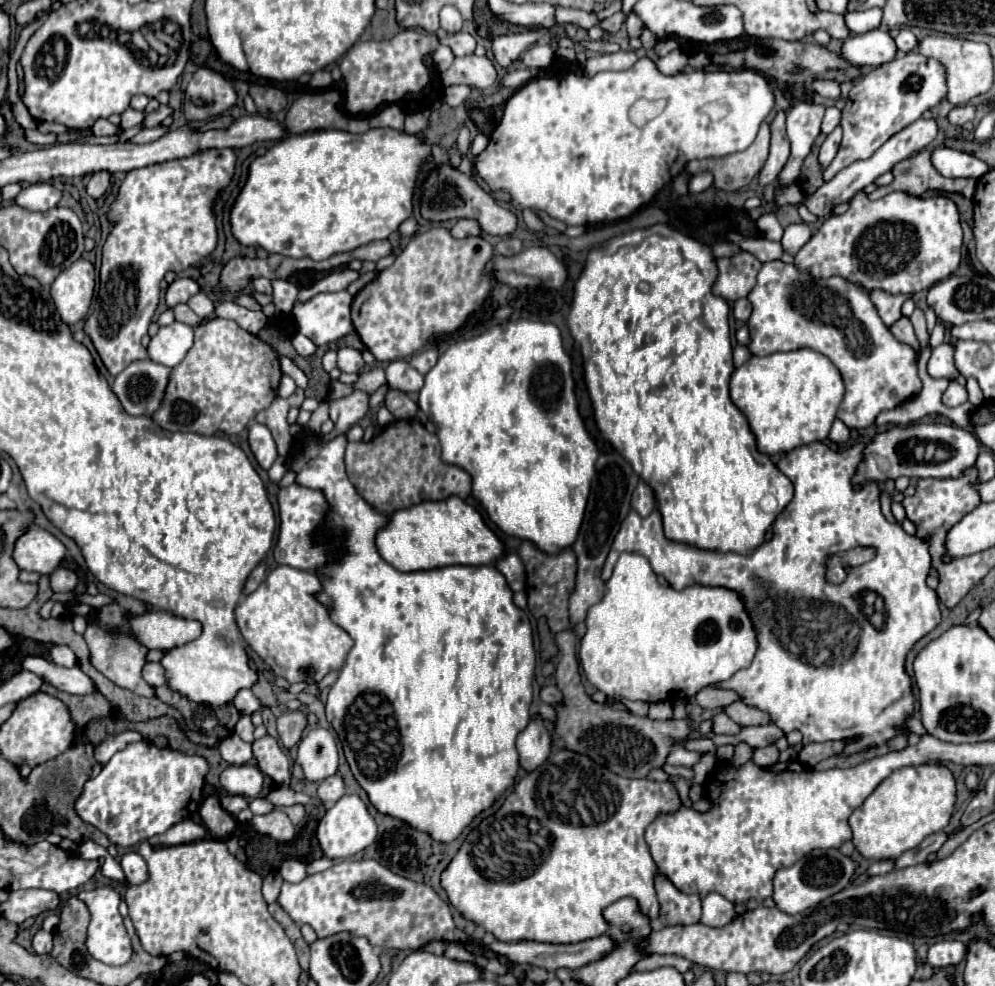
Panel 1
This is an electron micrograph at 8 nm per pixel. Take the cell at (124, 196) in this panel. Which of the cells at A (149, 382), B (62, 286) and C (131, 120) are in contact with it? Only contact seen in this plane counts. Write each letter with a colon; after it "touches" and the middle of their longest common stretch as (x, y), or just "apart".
A: touches (128, 365)
B: touches (90, 309)
C: apart

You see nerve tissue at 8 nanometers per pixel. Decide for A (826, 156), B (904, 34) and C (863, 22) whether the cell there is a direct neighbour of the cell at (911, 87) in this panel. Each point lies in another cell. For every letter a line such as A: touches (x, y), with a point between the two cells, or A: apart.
A: touches (838, 147)
B: touches (907, 51)
C: apart

